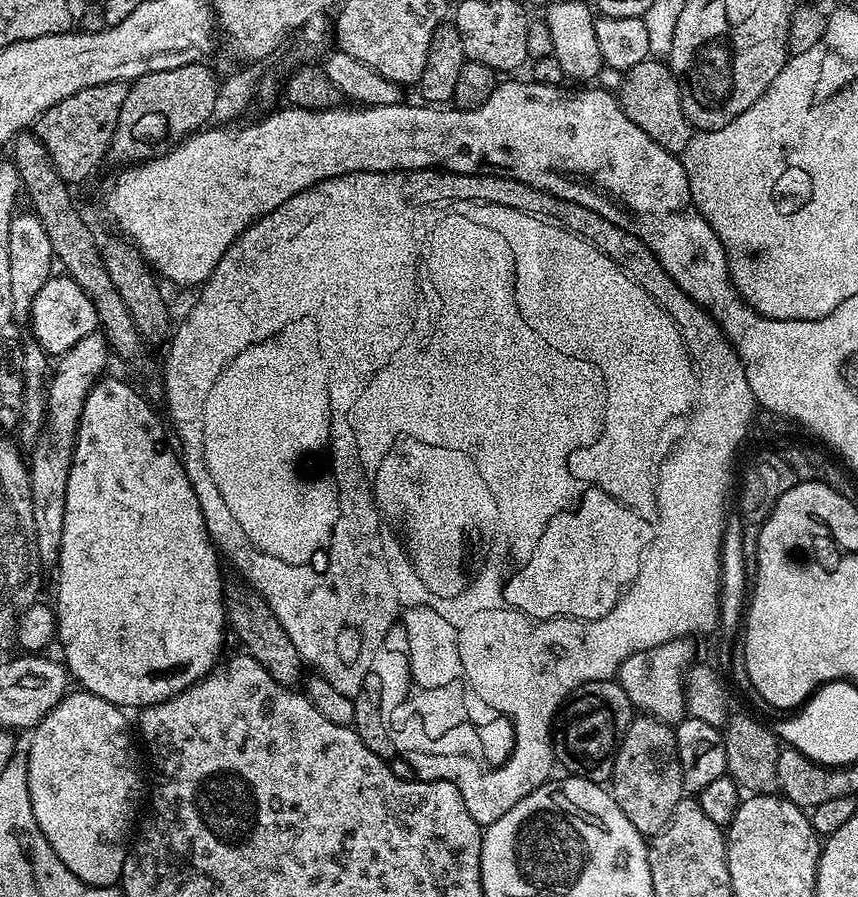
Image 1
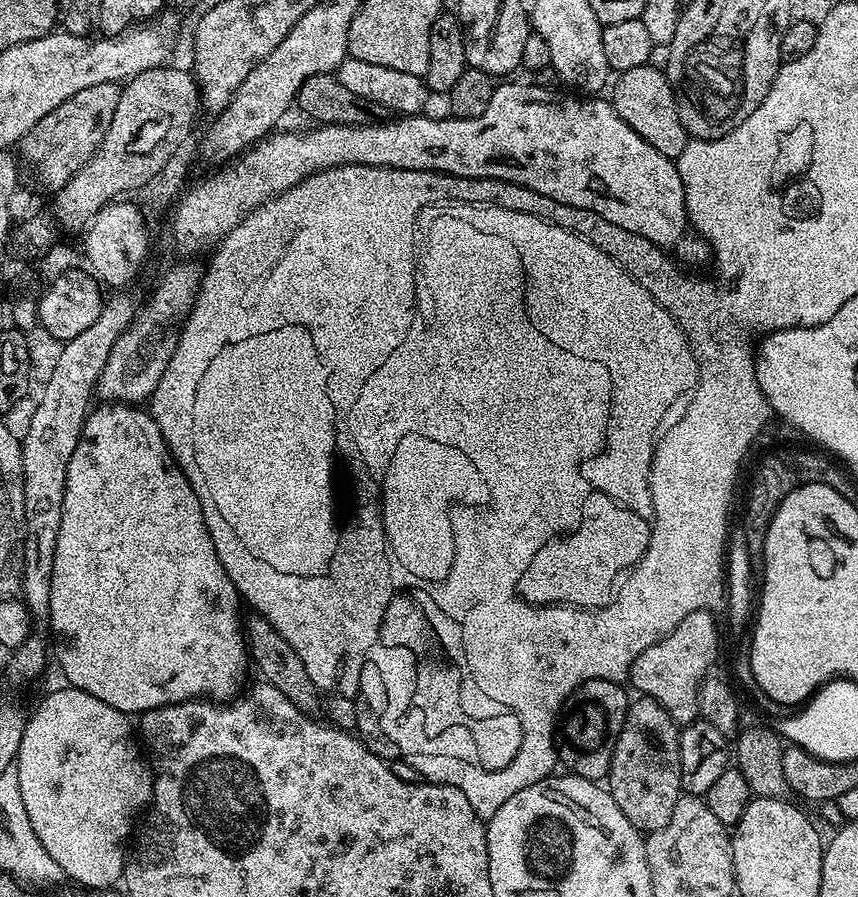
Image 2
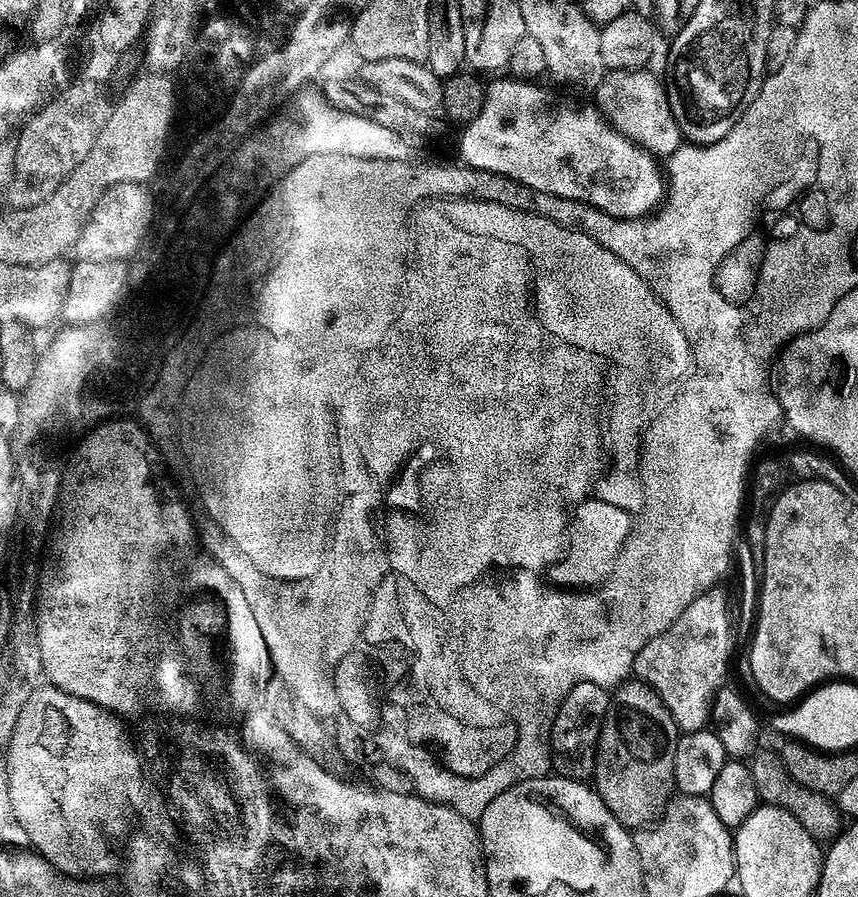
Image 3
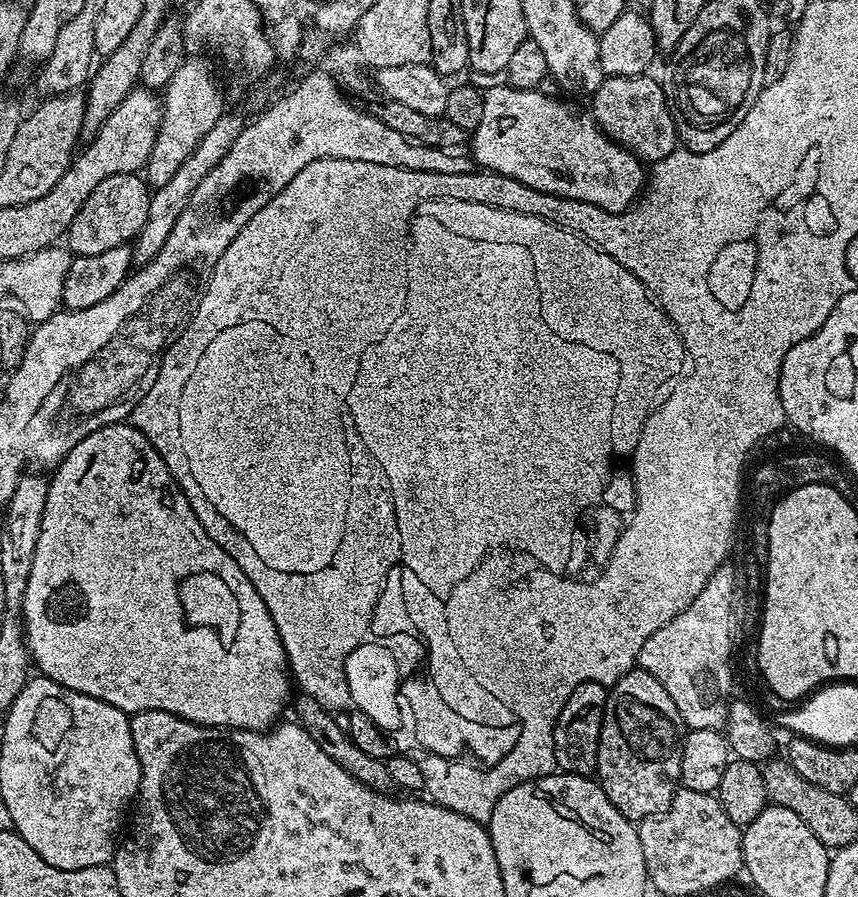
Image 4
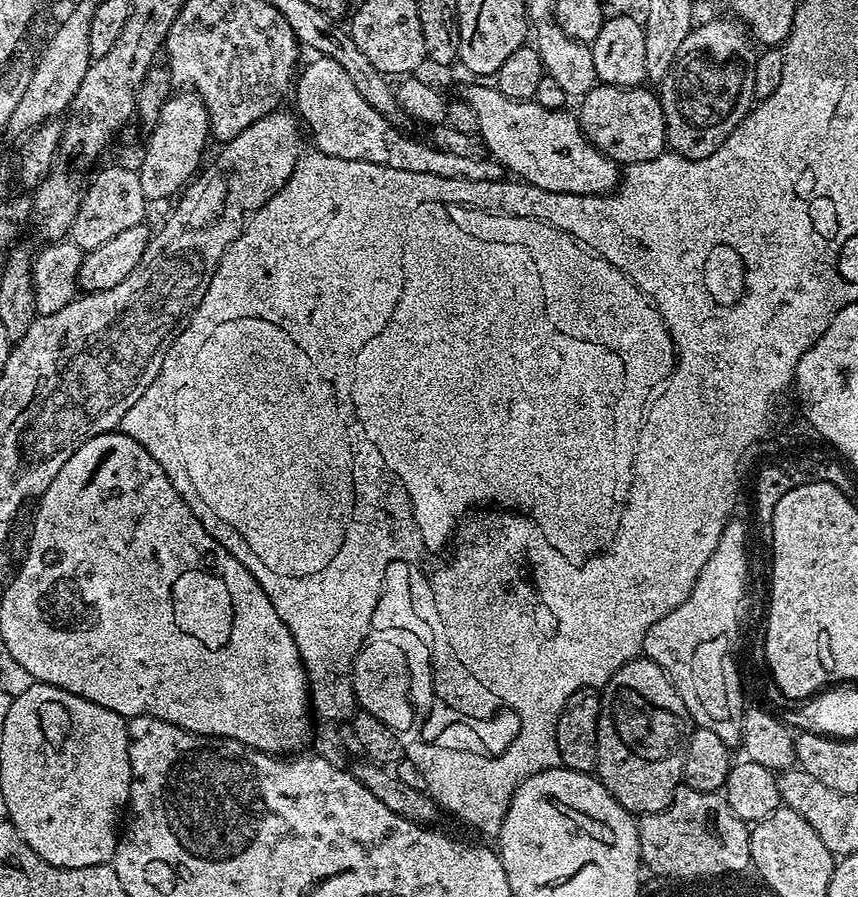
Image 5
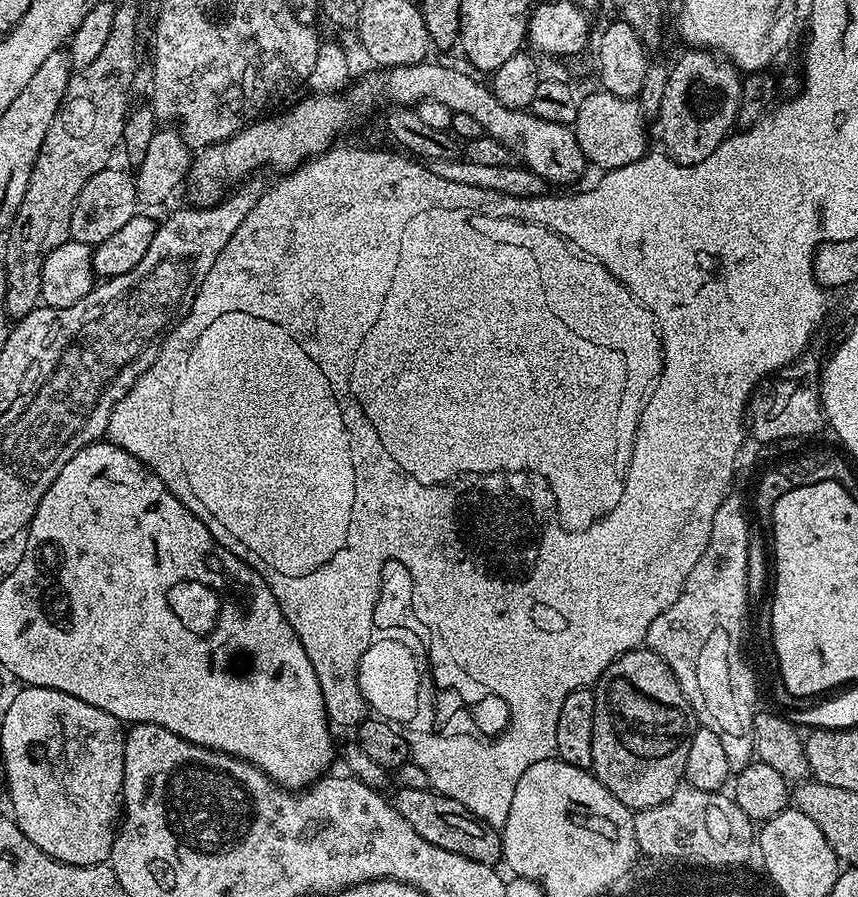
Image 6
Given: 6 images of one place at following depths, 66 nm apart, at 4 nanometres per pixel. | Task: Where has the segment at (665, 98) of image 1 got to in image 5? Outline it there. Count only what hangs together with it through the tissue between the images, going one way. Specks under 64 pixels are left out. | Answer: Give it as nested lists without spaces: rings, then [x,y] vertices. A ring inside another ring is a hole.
[[[597,83],[579,104],[578,119],[584,136],[616,165],[627,166],[653,160],[666,150],[668,135],[664,111],[659,95],[651,87],[623,88]]]

